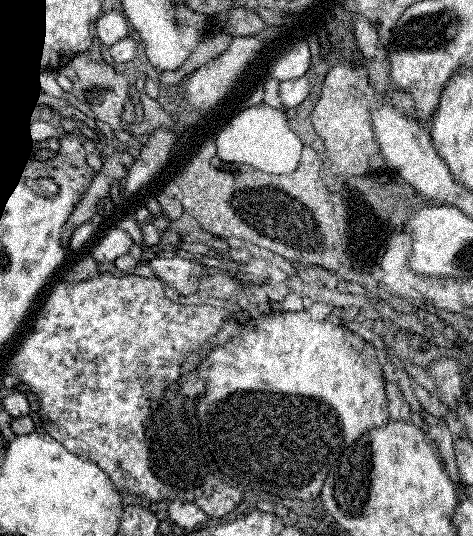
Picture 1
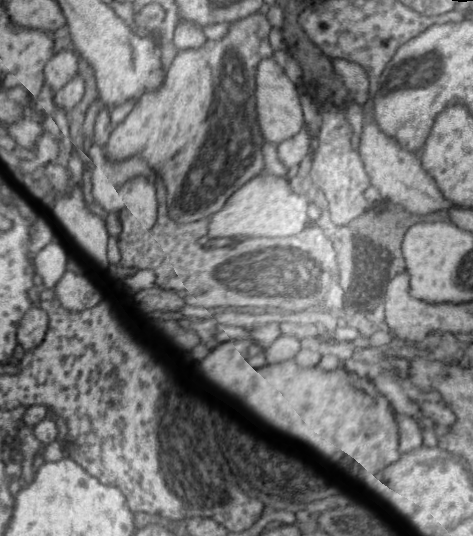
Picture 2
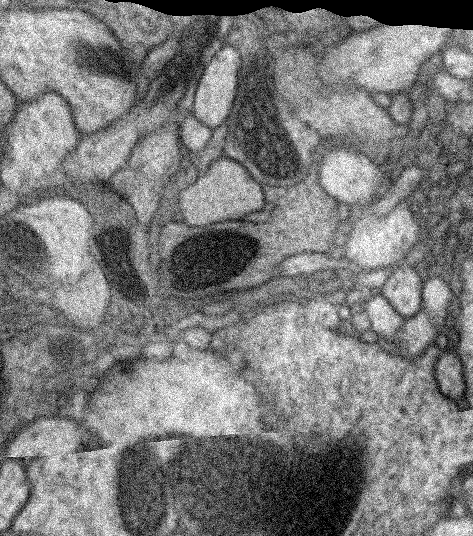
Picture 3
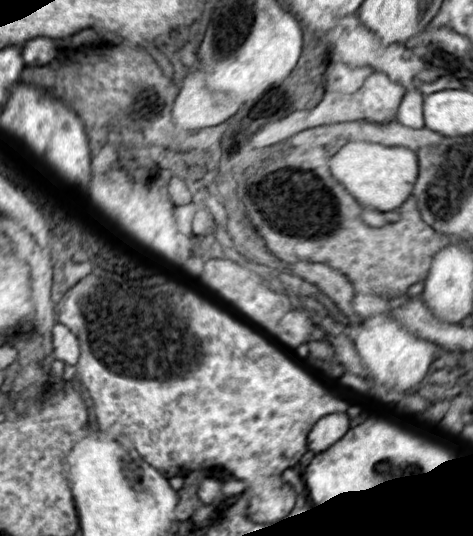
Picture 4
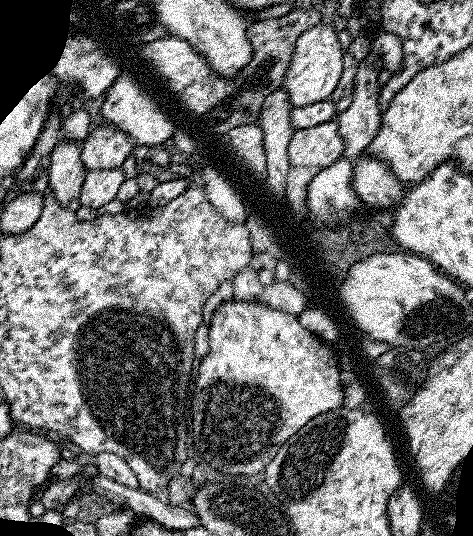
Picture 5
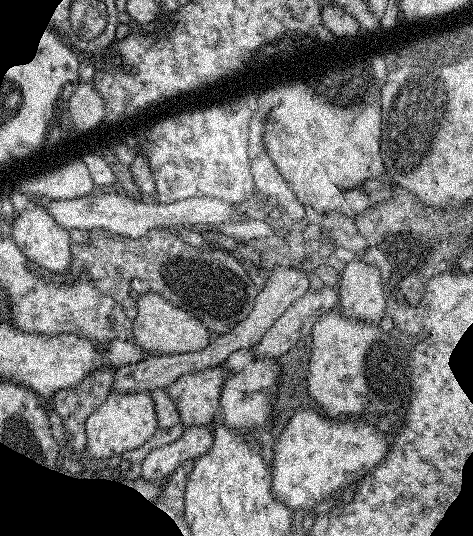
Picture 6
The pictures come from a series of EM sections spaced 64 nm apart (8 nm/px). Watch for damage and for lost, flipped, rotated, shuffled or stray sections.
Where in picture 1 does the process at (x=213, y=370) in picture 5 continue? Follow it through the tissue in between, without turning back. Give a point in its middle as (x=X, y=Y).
(x=288, y=398)

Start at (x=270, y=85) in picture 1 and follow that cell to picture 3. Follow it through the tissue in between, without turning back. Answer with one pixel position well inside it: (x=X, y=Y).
(x=212, y=153)

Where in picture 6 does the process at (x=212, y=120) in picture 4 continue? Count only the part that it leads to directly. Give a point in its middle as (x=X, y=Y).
(x=360, y=291)

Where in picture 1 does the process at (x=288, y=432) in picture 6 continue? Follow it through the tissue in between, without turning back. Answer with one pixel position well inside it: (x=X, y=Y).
(x=470, y=137)

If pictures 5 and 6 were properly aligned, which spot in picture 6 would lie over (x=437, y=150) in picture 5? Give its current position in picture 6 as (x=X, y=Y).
(x=254, y=497)

